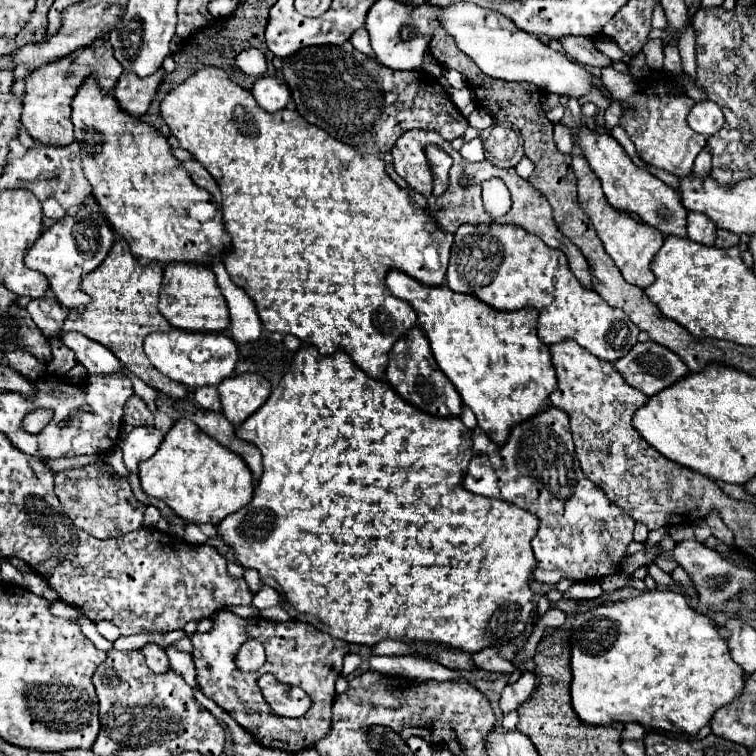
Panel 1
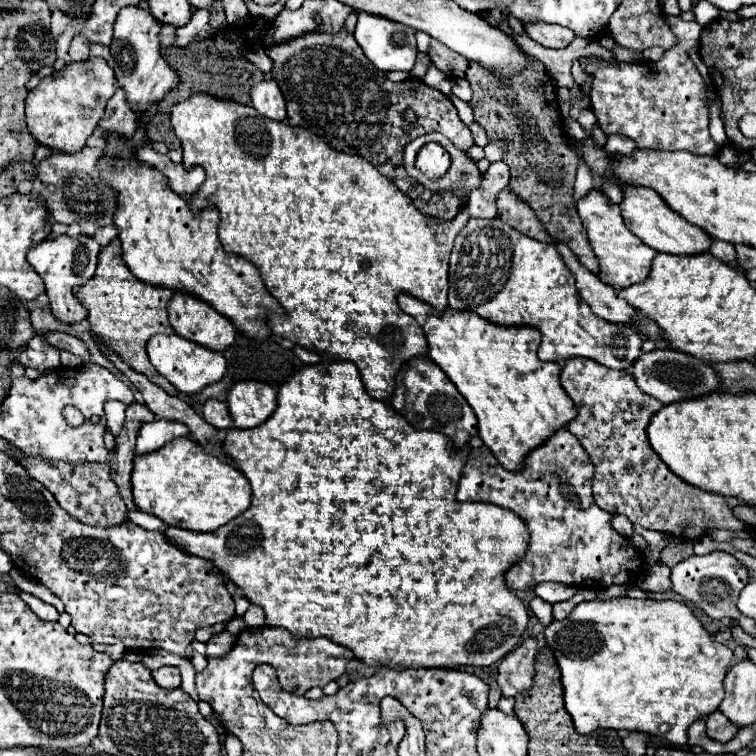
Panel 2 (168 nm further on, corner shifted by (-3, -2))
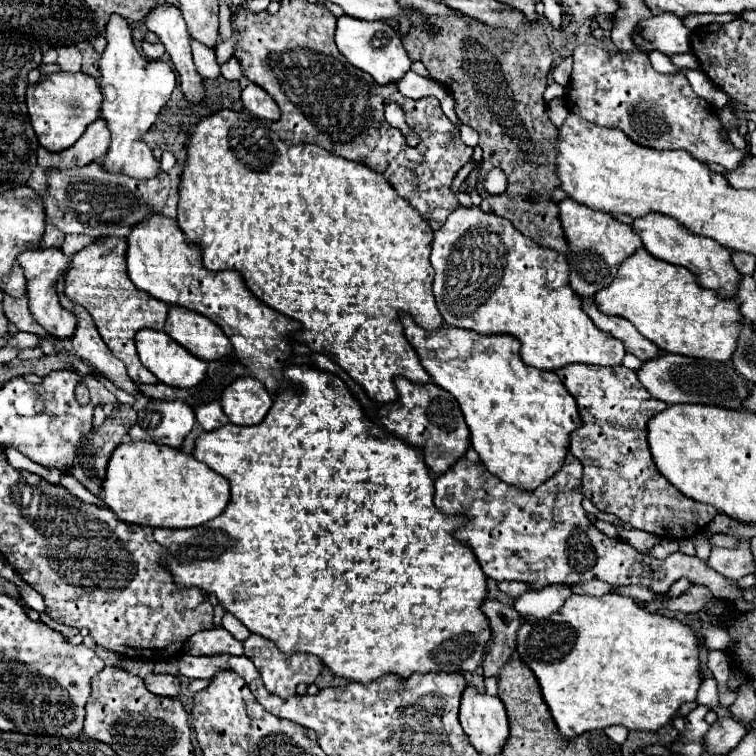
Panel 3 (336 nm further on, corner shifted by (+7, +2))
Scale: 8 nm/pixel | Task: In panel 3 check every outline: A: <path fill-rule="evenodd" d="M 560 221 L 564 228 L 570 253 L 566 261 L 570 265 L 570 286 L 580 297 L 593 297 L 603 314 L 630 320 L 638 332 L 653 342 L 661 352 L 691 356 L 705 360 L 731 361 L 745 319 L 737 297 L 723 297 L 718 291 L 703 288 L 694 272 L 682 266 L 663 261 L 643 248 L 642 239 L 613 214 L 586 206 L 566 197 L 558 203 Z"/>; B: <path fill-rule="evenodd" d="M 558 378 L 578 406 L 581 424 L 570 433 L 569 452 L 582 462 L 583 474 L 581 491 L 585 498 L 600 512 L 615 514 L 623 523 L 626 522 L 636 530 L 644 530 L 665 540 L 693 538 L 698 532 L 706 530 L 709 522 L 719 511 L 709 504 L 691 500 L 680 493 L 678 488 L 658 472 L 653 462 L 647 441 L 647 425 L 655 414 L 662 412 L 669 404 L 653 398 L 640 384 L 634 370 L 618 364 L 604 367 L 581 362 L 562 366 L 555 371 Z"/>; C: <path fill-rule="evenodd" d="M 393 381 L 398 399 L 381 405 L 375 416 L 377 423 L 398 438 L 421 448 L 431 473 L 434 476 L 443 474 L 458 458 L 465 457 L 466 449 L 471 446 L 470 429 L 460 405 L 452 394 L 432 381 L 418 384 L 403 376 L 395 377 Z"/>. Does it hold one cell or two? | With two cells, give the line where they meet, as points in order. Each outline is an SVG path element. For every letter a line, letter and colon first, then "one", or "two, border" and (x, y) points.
A: two, border (642, 248), (639, 247), (617, 269), (617, 273), (611, 282), (593, 297)
B: one
C: one

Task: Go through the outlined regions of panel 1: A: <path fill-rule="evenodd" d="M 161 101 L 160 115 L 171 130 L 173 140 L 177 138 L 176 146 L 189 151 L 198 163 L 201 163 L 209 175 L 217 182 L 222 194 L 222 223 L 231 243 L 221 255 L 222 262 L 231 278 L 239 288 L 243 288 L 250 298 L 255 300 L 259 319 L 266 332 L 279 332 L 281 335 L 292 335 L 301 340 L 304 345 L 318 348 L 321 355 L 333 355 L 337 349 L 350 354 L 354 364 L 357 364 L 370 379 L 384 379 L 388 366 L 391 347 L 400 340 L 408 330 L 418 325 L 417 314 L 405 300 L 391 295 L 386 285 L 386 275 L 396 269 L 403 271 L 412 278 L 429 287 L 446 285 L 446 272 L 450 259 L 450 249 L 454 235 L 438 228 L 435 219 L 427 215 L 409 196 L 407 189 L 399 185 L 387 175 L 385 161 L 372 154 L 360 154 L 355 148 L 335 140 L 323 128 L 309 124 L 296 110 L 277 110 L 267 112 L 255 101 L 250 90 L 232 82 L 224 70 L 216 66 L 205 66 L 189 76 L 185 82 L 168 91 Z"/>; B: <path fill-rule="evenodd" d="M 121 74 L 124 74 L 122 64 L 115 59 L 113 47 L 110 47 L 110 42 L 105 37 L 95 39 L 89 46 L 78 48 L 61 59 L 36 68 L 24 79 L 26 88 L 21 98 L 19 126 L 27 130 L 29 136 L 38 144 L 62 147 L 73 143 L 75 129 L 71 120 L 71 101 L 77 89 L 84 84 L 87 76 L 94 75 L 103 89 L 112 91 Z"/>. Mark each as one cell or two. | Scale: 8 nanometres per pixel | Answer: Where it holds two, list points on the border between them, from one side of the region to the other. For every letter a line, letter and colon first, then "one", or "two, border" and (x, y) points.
A: one
B: one

